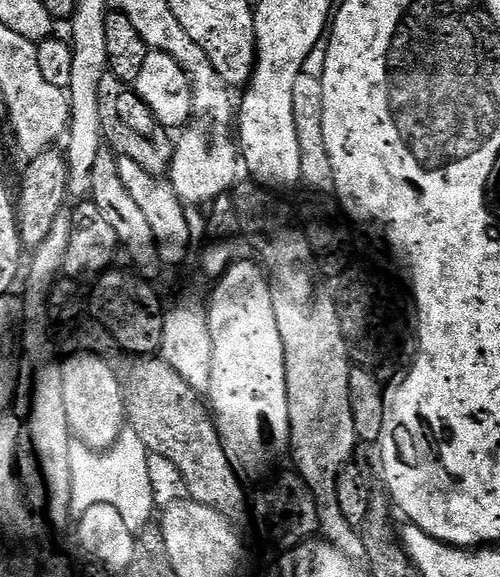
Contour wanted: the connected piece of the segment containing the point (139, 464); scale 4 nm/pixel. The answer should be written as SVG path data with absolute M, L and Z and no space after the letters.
M131 430L121 431L114 443L100 450L84 450L75 457L74 464L85 476L85 480L73 479L72 512L79 514L90 510L90 506L109 504L122 514L126 526L135 534L149 525L152 511L157 511L154 489L150 486L150 453L142 438Z

